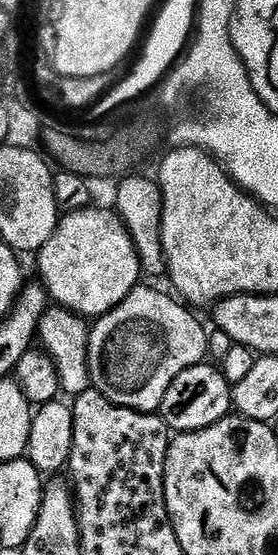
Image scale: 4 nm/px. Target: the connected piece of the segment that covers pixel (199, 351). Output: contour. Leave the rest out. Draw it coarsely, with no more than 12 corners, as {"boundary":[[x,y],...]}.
{"boundary":[[135,287],[90,325],[94,391],[155,414],[204,363],[186,303]]}

